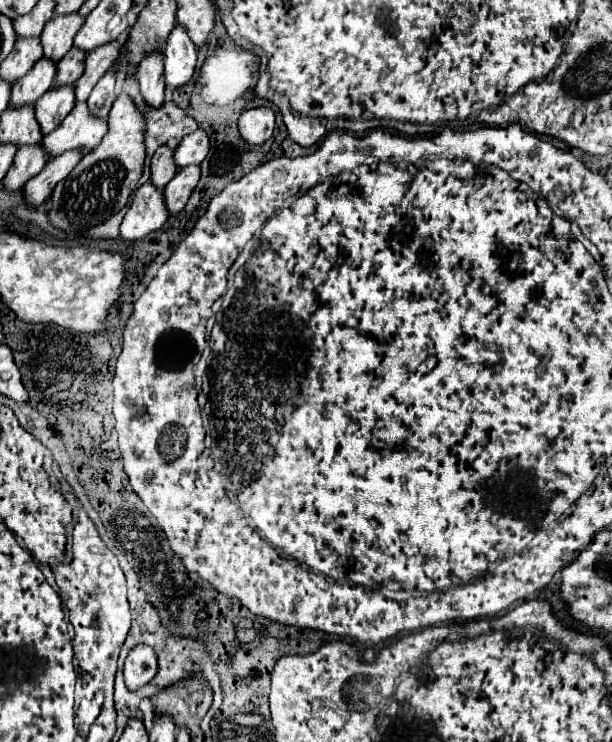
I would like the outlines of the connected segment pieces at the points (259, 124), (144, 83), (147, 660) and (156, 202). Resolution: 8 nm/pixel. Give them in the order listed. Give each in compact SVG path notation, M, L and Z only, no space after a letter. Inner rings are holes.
M268 107L248 109L238 121L240 135L250 145L262 145L274 131L274 111Z
M152 53L146 59L142 59L138 67L138 81L144 103L152 109L162 107L166 83L164 83L164 67L160 53Z
M138 645L128 653L124 665L124 683L130 691L138 691L146 683L150 683L150 679L154 679L156 673L158 673L158 663L152 647Z
M148 181L132 197L130 209L120 225L120 237L128 243L136 241L152 231L158 231L166 223L166 219L168 213L164 205L164 195Z

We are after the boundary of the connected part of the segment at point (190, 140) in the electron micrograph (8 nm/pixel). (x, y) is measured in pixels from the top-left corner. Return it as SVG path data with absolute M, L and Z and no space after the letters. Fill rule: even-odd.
M198 129L180 141L180 145L174 151L174 163L178 169L188 165L200 165L208 155L208 149L210 149L208 135Z

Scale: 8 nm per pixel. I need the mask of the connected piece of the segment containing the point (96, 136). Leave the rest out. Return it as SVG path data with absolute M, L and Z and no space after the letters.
M76 103L62 125L42 139L42 149L48 159L54 159L64 151L90 153L94 147L98 147L106 131L108 125L104 119L94 119L86 103Z

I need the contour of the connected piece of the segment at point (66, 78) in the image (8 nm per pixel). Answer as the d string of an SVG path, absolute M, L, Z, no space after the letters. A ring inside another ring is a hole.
M72 47L56 65L56 79L54 79L54 87L64 87L64 85L74 85L82 71L84 71L84 59L86 55Z

